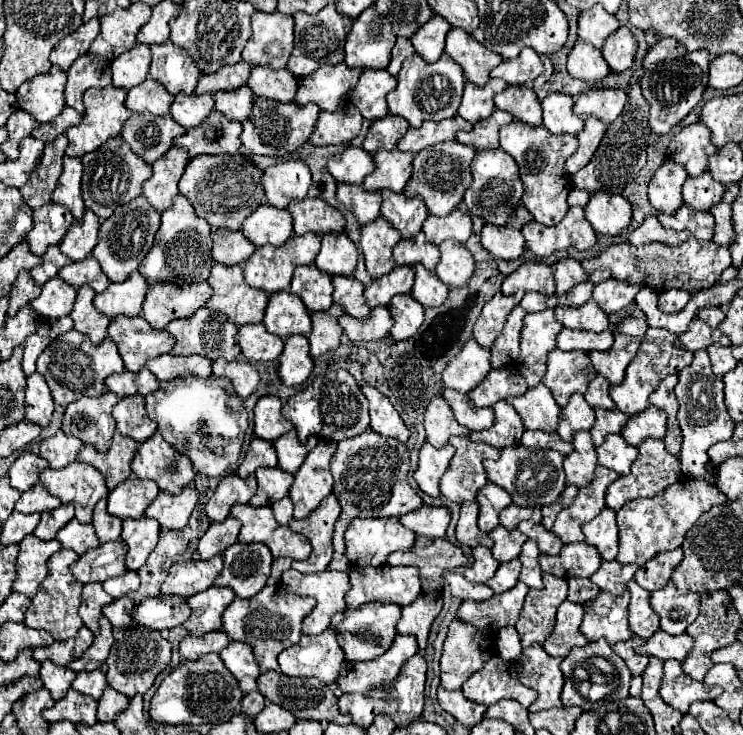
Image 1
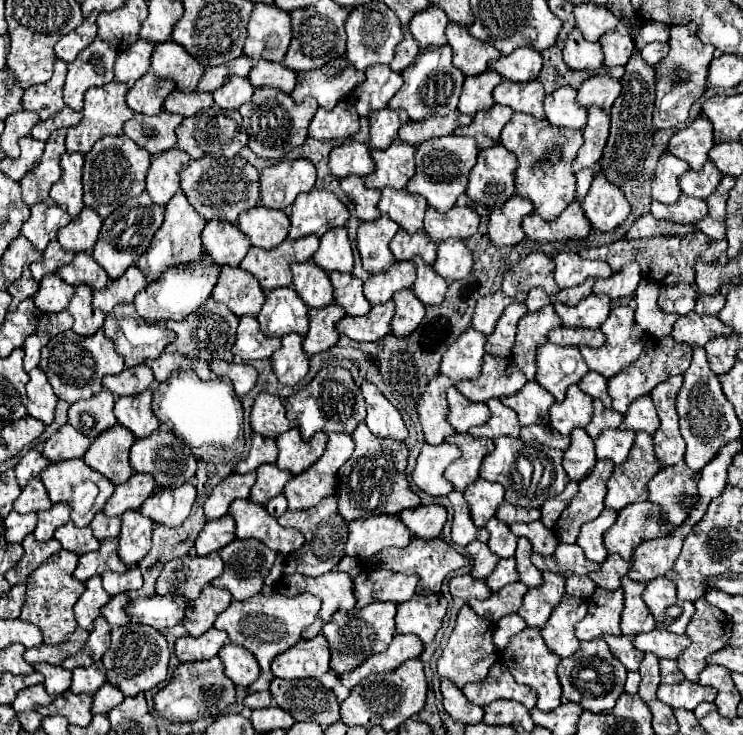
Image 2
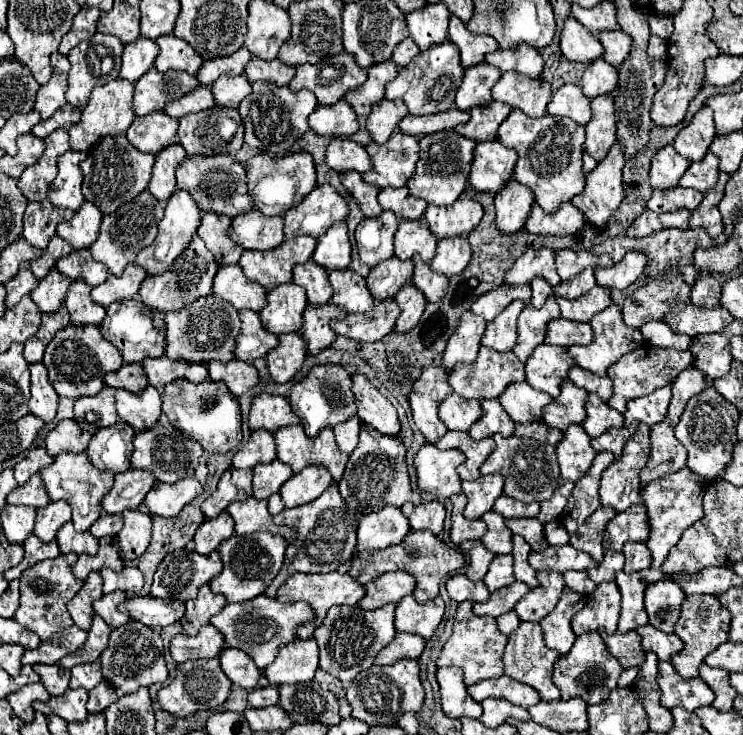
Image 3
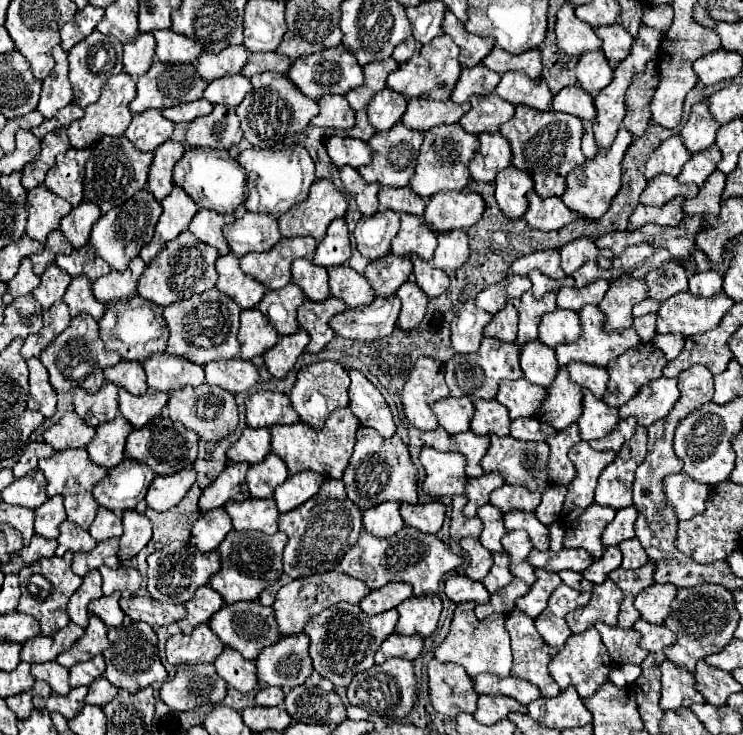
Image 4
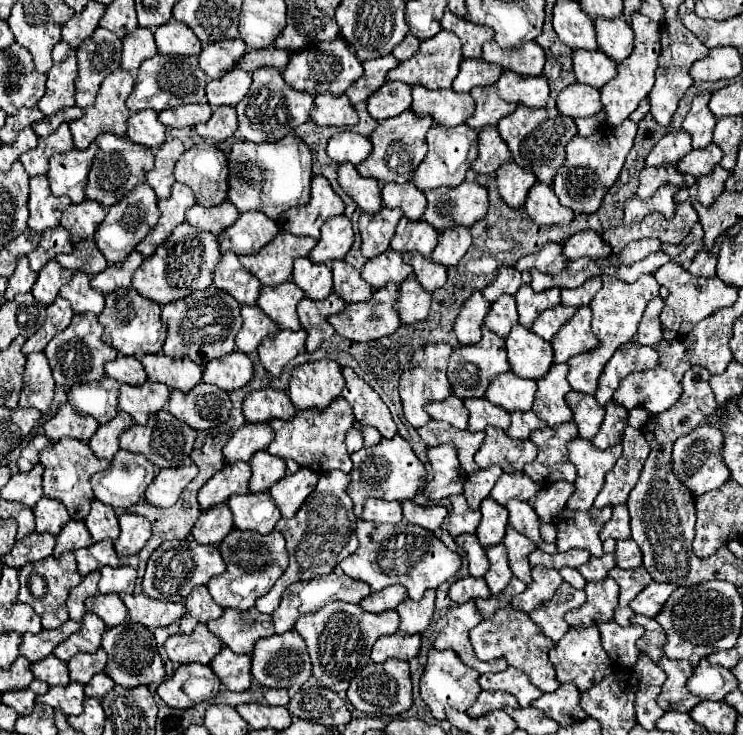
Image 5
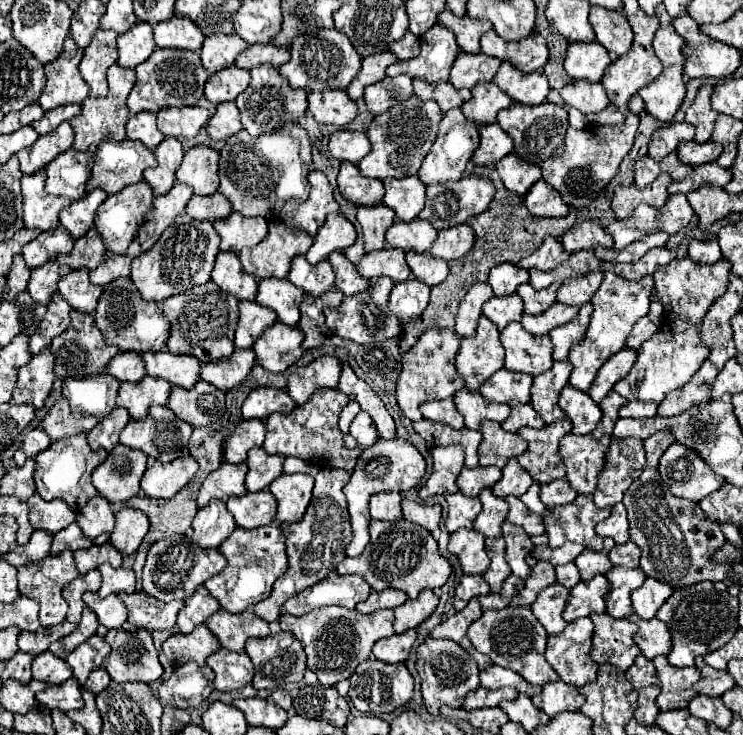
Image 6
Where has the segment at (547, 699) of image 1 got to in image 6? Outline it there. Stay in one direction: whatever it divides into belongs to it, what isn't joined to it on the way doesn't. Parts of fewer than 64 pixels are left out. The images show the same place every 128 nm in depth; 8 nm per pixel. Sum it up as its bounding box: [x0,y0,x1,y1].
[468,606,558,686]

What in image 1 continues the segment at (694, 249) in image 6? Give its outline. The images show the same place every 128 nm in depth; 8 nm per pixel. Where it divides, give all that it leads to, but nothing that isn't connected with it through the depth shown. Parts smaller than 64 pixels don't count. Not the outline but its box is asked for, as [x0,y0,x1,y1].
[698,308,724,328]

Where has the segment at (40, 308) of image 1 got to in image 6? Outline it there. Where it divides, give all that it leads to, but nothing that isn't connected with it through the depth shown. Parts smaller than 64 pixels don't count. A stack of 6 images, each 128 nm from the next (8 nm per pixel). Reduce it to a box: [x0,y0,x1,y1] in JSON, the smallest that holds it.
[28,260,70,306]

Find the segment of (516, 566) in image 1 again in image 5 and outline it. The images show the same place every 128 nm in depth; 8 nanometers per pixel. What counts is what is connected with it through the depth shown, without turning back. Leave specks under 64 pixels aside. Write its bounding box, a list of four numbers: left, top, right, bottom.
[484,544,512,594]

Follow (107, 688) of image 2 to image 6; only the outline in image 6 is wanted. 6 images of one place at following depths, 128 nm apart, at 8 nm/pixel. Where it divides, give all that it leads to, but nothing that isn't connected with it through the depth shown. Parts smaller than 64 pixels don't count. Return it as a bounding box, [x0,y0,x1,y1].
[82,668,110,694]

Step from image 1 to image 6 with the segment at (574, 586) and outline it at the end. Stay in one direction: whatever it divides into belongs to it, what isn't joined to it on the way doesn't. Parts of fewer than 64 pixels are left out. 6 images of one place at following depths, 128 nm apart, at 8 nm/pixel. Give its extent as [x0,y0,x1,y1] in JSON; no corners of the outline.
[556,564,580,590]

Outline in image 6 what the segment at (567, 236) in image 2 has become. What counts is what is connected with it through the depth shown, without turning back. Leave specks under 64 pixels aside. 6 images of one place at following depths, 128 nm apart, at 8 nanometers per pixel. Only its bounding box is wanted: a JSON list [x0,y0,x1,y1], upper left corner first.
[524,180,568,218]

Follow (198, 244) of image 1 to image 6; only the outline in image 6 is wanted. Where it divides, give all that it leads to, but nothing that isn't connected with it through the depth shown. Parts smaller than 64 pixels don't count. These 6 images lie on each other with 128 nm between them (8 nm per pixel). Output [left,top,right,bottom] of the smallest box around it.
[136,182,194,252]

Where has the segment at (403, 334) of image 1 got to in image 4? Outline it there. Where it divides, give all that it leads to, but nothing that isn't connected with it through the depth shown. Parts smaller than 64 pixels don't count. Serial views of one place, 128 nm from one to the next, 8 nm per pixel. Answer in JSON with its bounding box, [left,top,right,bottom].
[396,280,428,330]

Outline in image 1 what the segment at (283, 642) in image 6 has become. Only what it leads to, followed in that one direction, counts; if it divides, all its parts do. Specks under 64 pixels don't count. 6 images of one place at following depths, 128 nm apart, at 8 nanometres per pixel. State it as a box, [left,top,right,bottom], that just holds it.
[278,628,346,684]

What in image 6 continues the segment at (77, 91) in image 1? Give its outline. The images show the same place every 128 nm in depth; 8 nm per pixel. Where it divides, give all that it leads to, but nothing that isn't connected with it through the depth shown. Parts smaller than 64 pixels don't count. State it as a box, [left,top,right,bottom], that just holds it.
[80,30,118,96]

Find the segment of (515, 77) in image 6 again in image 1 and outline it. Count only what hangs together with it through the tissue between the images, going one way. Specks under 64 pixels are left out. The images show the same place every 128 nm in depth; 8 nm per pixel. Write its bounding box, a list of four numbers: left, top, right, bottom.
[494,86,542,126]

